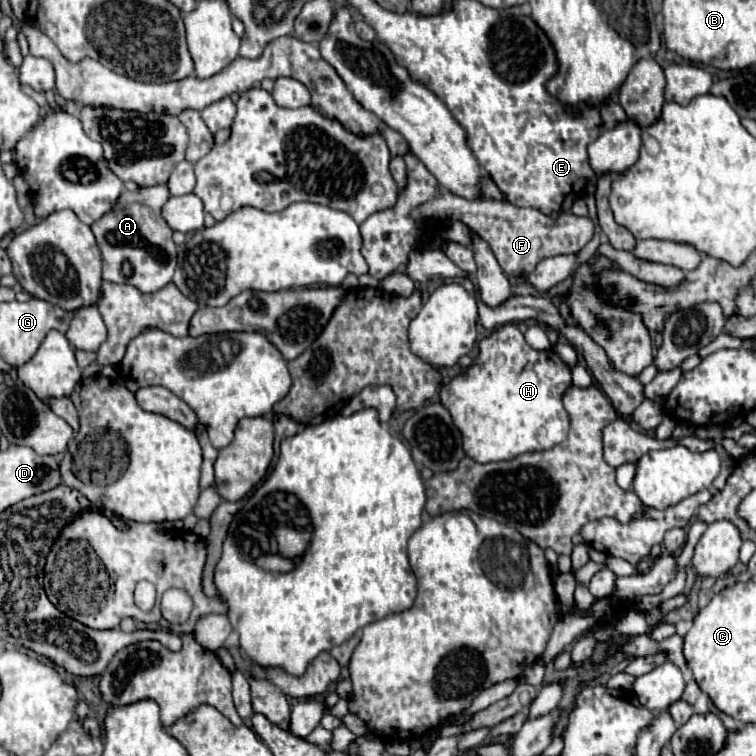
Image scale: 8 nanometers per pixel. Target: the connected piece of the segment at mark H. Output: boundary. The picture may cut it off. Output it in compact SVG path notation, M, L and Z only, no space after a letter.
M506 324L502 328L498 328L494 334L490 334L488 338L484 338L480 342L480 354L478 358L472 362L472 366L464 372L464 374L458 374L454 380L450 380L448 384L444 384L442 392L440 392L440 400L444 404L444 408L450 412L454 424L458 426L458 430L462 432L462 440L464 440L464 452L466 456L470 456L472 460L476 462L494 462L494 460L512 460L514 456L520 456L520 454L526 454L526 452L544 452L544 450L550 450L554 448L556 444L564 442L566 440L566 434L568 434L568 428L570 428L570 420L568 420L568 414L564 410L564 404L562 404L562 396L564 392L572 386L572 376L570 376L570 368L560 360L560 356L554 352L554 350L534 350L526 344L522 332L518 330L516 324Z

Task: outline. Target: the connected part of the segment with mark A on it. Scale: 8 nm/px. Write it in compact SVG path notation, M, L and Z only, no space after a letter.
M168 184L140 186L136 192L124 190L118 204L90 226L102 252L104 280L136 286L140 292L156 292L172 280L176 270L176 244L172 240L172 228L162 218L162 206L168 198Z

